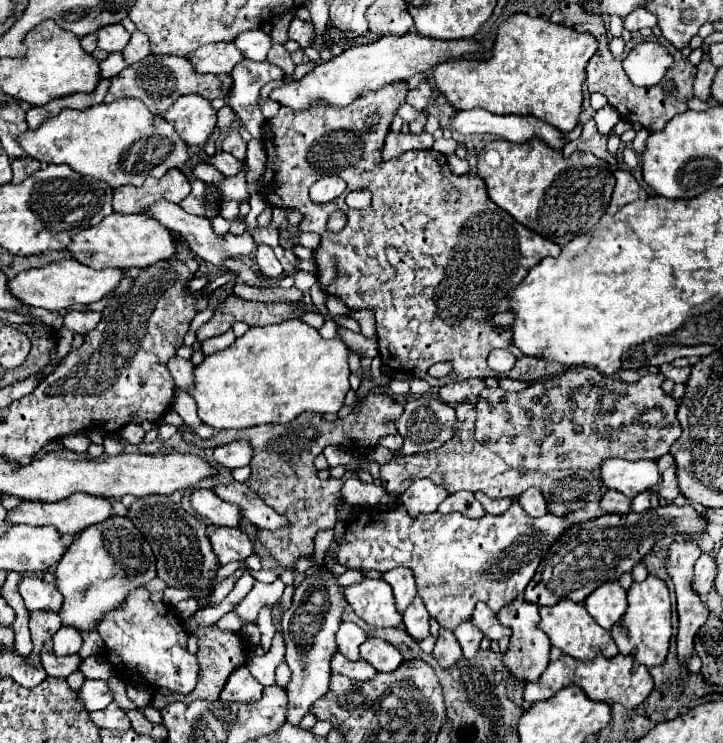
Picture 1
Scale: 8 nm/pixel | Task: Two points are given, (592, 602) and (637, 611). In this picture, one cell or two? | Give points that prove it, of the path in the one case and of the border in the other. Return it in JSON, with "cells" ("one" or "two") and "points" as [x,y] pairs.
{"cells":"two","points":[[611,631],[611,629],[613,629],[613,627],[622,619],[622,616],[626,613],[628,607],[627,591]]}

